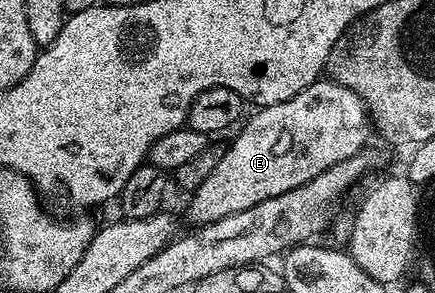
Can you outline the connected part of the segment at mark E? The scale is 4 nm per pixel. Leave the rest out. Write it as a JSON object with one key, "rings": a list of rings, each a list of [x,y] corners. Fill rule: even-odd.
{"rings":[[[329,77],[318,79],[300,93],[296,93],[296,97],[280,101],[280,105],[260,107],[253,113],[255,115],[250,120],[247,118],[237,128],[238,136],[231,141],[230,148],[219,154],[216,169],[212,169],[208,178],[189,196],[191,224],[215,223],[220,221],[220,217],[244,213],[244,209],[252,209],[252,205],[268,201],[268,197],[280,197],[280,193],[288,193],[292,189],[302,187],[320,177],[320,173],[332,169],[334,165],[340,165],[354,155],[363,154],[365,147],[362,146],[369,141],[370,135],[372,136],[370,116],[367,115],[366,106],[362,104],[360,97],[356,97],[352,89],[335,83]]]}

